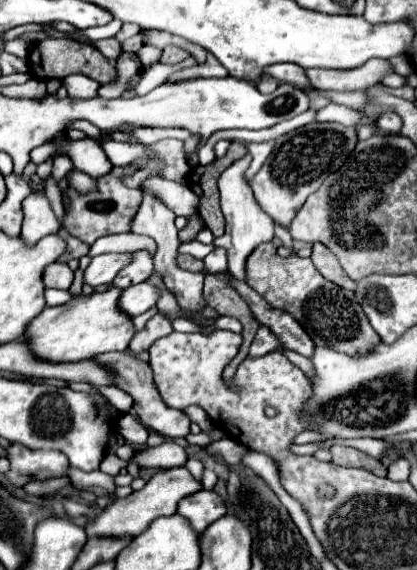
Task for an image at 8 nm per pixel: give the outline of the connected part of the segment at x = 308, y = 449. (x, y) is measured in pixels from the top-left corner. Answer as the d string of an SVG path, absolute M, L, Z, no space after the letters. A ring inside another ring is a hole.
M314 442L303 445L293 444L290 447L290 451L298 455L313 455L319 449L322 449L322 442Z

